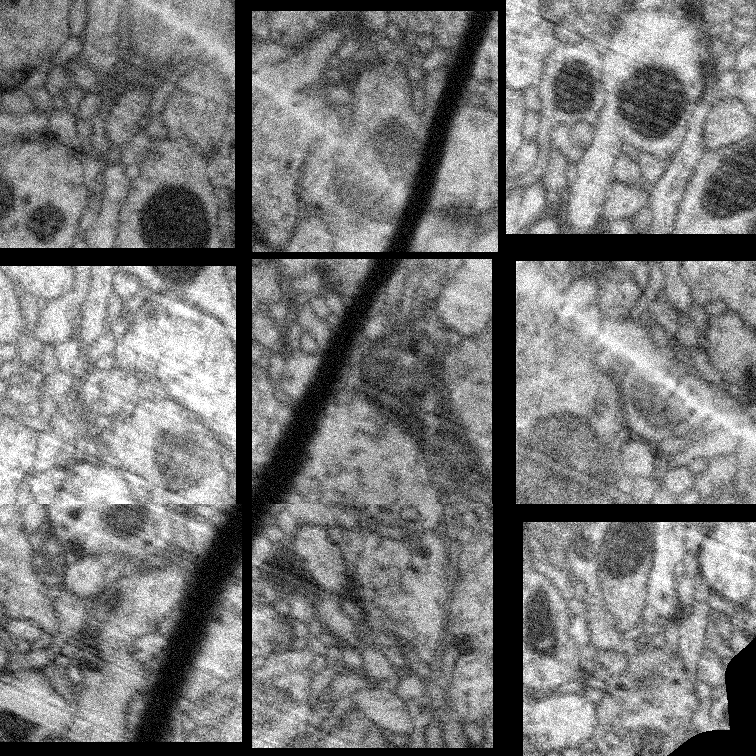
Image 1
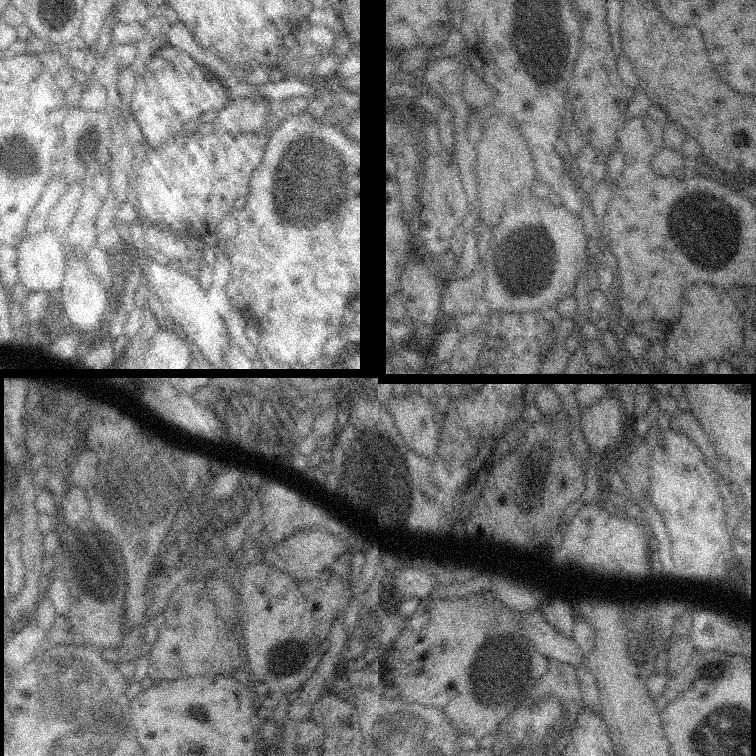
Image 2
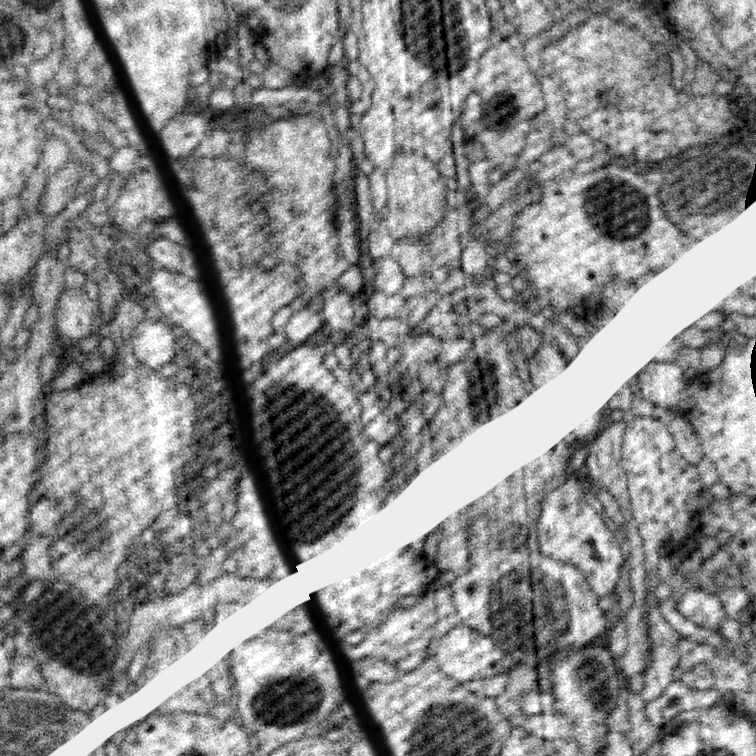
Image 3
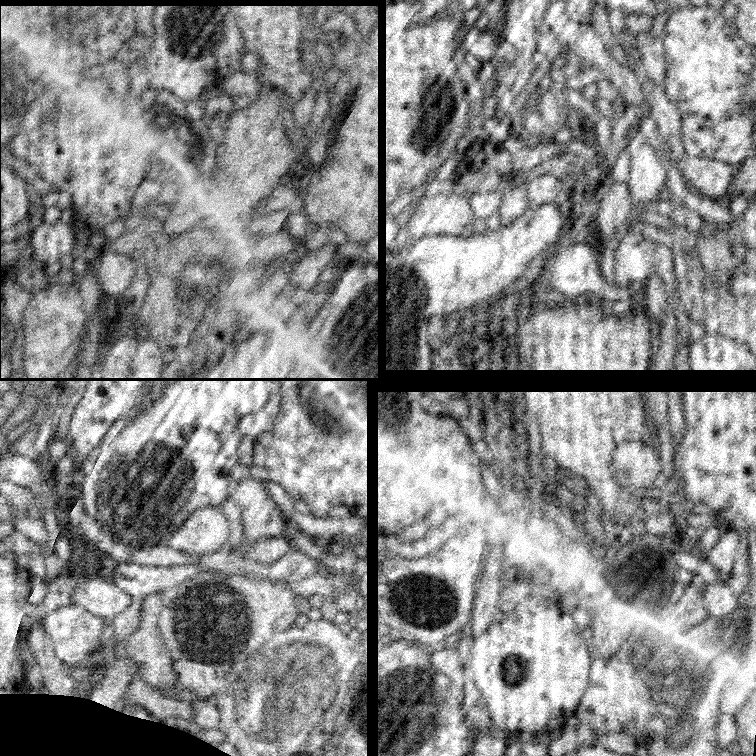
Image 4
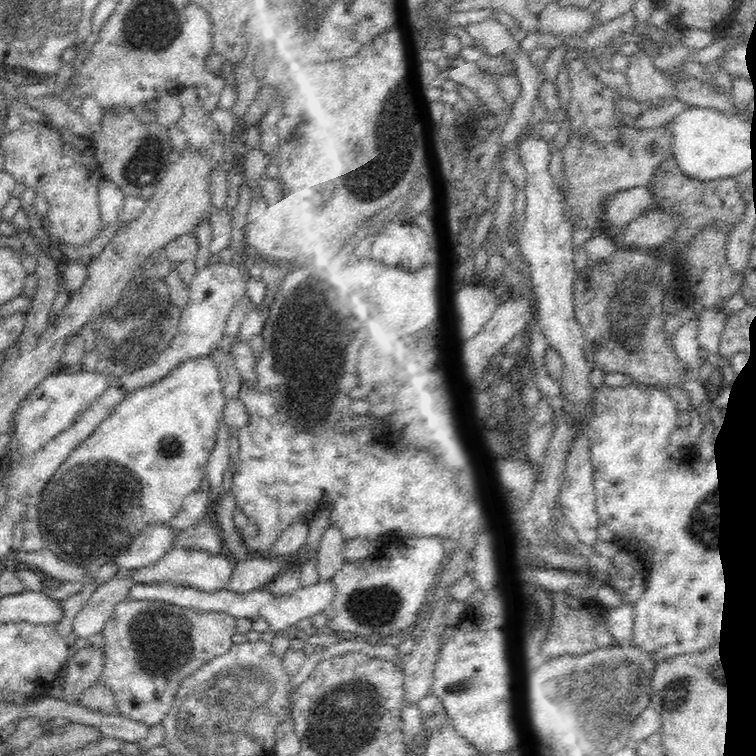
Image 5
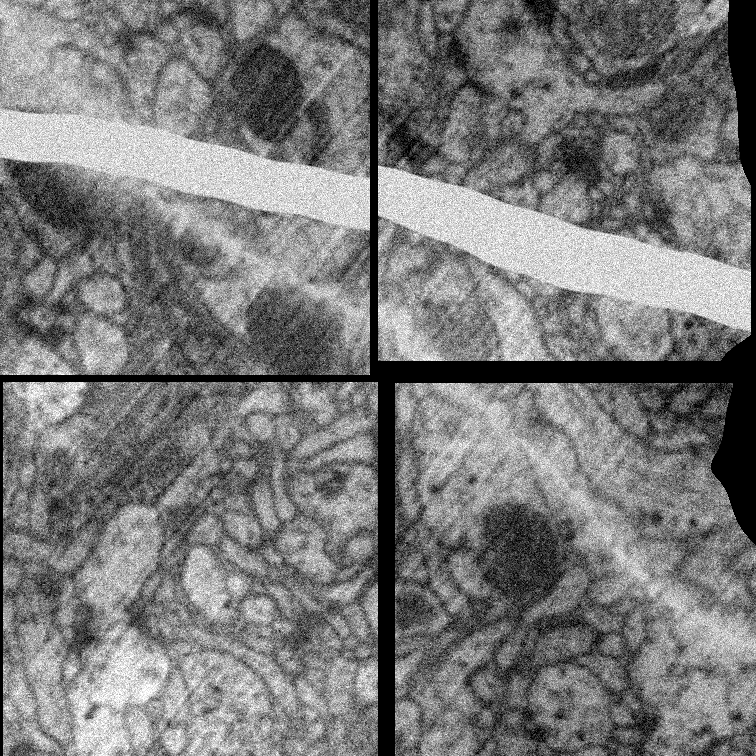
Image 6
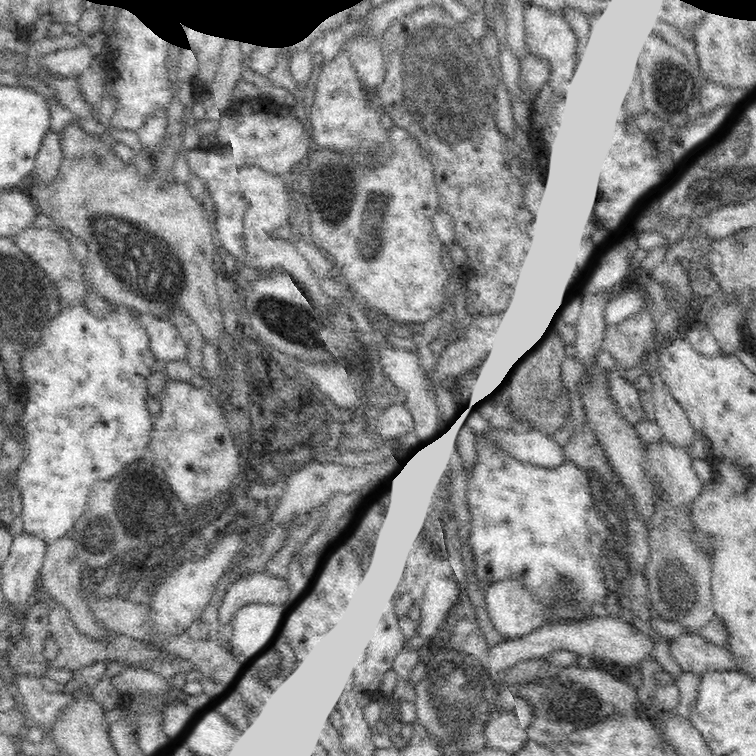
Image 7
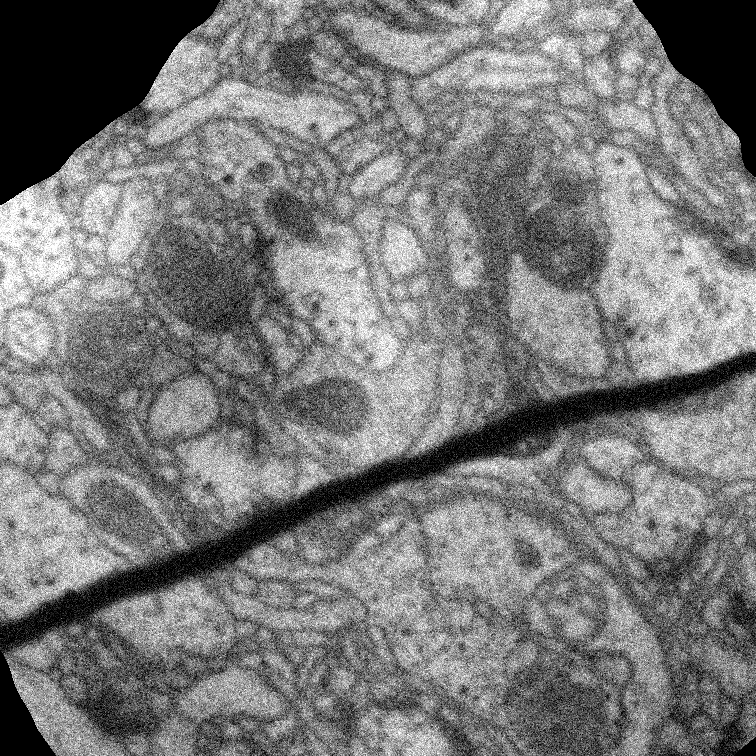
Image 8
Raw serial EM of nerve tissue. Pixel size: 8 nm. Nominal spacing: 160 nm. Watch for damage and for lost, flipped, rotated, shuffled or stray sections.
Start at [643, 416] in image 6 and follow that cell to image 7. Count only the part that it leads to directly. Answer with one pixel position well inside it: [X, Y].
[671, 418]

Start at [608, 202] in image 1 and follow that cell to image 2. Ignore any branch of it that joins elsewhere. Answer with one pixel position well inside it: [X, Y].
[41, 262]

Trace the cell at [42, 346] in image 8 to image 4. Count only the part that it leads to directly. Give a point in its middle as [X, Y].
[73, 632]

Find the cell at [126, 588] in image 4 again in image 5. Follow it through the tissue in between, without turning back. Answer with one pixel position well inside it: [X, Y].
[280, 612]

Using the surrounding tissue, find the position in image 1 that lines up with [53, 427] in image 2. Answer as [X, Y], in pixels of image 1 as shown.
[664, 409]

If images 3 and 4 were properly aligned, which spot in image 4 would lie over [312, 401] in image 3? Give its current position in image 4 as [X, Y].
[356, 335]

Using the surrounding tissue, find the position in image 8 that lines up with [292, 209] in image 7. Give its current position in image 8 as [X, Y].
[579, 500]

